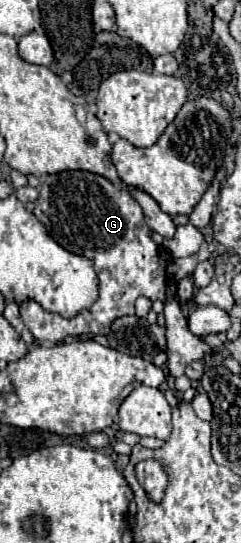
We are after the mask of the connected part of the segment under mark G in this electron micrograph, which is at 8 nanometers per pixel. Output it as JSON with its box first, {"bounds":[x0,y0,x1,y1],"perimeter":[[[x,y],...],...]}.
{"bounds":[20,170,170,344],"perimeter":[[[82,170],[46,174],[42,176],[40,198],[36,200],[34,214],[60,246],[64,246],[68,252],[90,258],[100,280],[98,300],[88,310],[80,312],[70,320],[42,310],[36,302],[20,304],[20,316],[24,320],[24,326],[32,332],[36,340],[56,344],[62,342],[66,336],[78,336],[86,332],[106,334],[112,320],[134,314],[134,302],[138,296],[164,300],[165,258],[170,258],[170,255],[162,245],[152,242],[142,206],[126,188],[112,184],[100,174]]]}

